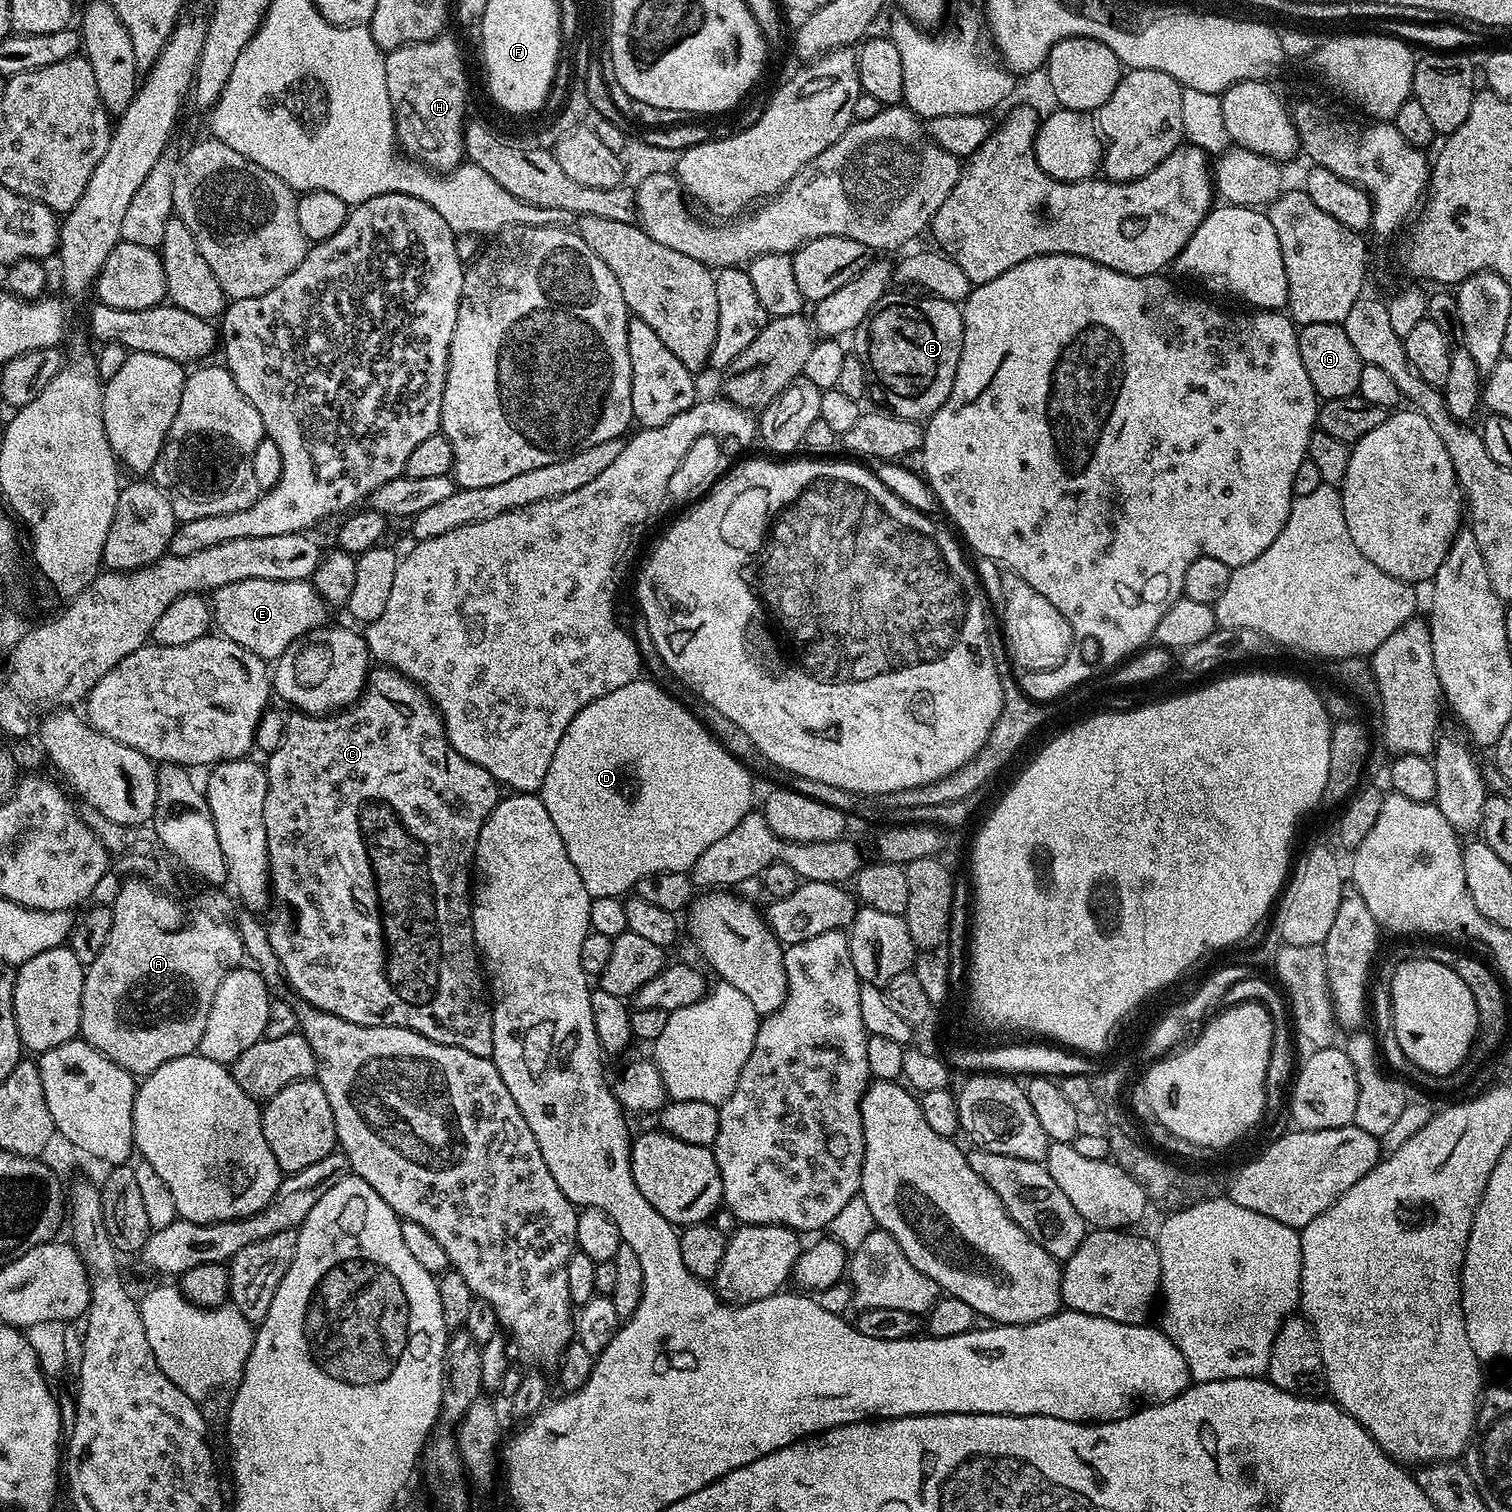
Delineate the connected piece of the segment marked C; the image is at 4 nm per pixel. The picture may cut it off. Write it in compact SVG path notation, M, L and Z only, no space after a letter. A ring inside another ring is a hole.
M376 666L369 671L366 691L355 704L349 704L347 708L331 714L292 714L288 725L284 728L284 737L280 745L272 752L272 757L266 763L268 774L268 789L264 799L264 821L266 822L266 842L268 843L268 879L270 881L270 900L272 912L272 925L268 928L266 943L274 946L274 954L278 954L280 968L284 972L287 987L293 988L300 995L299 999L305 1004L314 1006L326 1014L334 1014L338 1018L346 1018L346 1022L354 1022L358 1026L390 1026L391 1028L405 1028L414 1030L426 1038L430 1038L439 1044L446 1046L458 1046L458 1050L466 1050L469 1054L491 1057L494 1050L494 1026L492 1025L492 1006L489 993L486 991L486 976L482 971L482 961L476 951L476 939L472 933L472 897L470 895L470 869L474 864L476 843L478 834L486 822L486 818L494 810L494 806L502 798L501 785L482 766L462 758L454 746L450 746L448 735L444 732L444 720L436 710L432 699L424 693L420 685L410 678L402 675L397 668Z

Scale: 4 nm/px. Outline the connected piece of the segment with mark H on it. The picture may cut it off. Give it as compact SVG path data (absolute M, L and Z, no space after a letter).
M441 34L426 42L404 44L391 49L385 55L386 90L390 94L392 113L396 119L396 139L403 155L419 160L426 168L447 174L465 159L464 154L464 103L468 100L468 76L464 73L464 56L460 48L448 37Z

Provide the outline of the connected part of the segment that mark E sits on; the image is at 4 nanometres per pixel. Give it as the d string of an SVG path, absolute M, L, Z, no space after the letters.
M250 578L222 585L215 589L214 596L214 624L219 635L238 642L238 646L258 654L266 662L279 660L287 648L325 627L324 619L330 613L329 605L307 580Z

